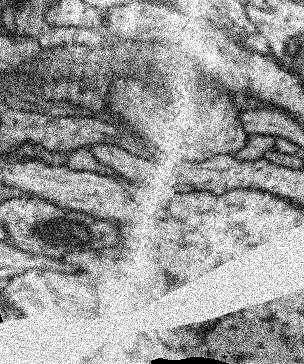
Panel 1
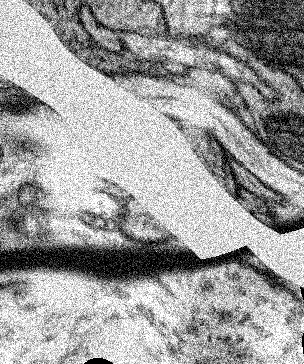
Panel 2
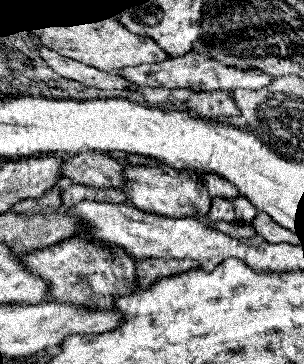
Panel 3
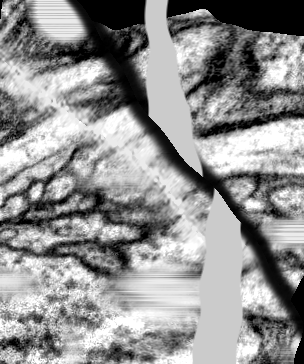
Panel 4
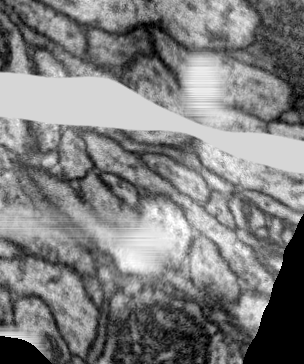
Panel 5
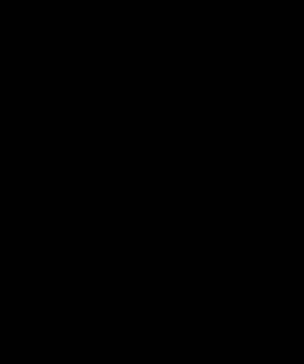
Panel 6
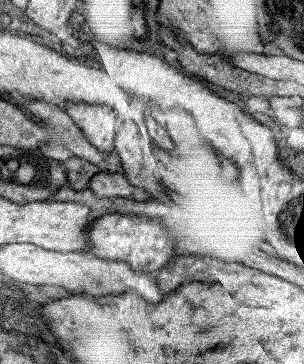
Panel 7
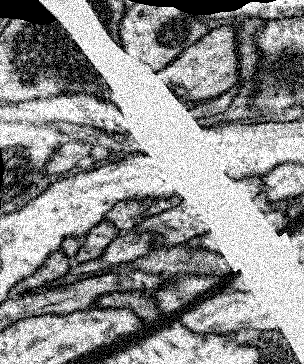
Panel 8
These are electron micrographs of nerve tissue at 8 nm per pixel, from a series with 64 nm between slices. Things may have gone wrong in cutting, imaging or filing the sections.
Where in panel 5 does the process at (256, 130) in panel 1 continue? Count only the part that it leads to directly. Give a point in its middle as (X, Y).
(93, 190)

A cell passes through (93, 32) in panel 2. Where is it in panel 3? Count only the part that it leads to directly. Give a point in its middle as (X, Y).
(92, 77)

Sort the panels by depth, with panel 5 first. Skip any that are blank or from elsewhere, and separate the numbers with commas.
5, 7, 8, 4, 3, 2, 1

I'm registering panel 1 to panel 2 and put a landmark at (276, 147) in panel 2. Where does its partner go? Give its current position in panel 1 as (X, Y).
(300, 66)

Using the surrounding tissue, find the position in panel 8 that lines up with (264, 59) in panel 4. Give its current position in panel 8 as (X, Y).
(291, 44)

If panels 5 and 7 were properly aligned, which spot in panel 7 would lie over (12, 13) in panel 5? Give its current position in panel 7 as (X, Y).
(288, 259)

